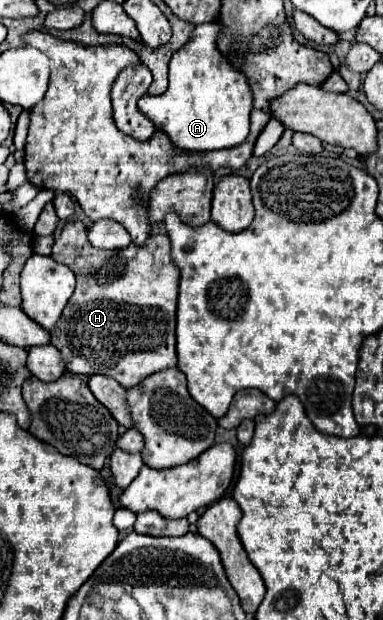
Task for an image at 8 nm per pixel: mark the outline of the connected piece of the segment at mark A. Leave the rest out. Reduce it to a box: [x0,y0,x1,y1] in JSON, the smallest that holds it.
[139,22,253,152]

